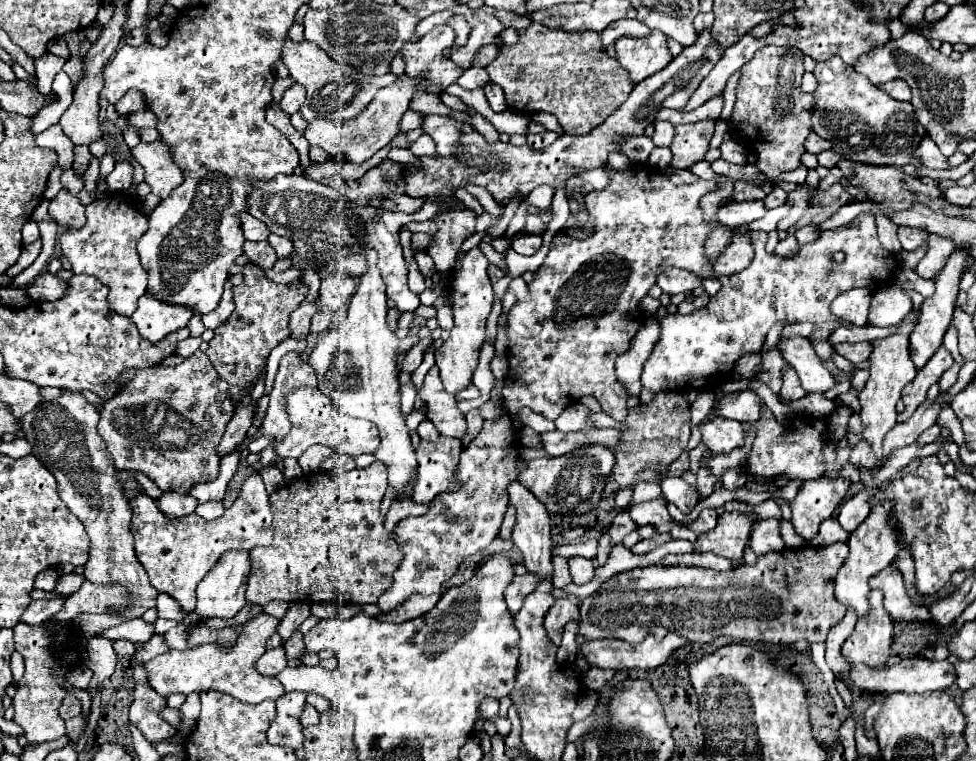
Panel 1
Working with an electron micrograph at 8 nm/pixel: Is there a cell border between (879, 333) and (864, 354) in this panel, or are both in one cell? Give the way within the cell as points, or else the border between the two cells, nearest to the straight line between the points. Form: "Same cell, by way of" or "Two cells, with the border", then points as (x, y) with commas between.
Two cells, with the border (834, 345), (844, 342), (858, 343), (868, 341), (872, 343)

